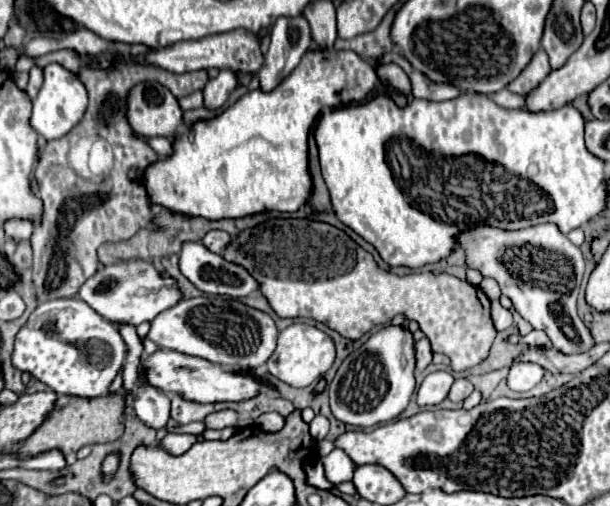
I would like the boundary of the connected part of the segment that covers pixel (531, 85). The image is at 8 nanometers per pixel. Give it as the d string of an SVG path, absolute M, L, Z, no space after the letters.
M539 49L535 53L535 57L531 59L531 63L527 65L527 69L523 69L523 73L515 81L511 81L511 85L507 89L517 95L527 95L549 75L549 71L551 71L551 67L549 67L547 53L543 53L543 49Z

